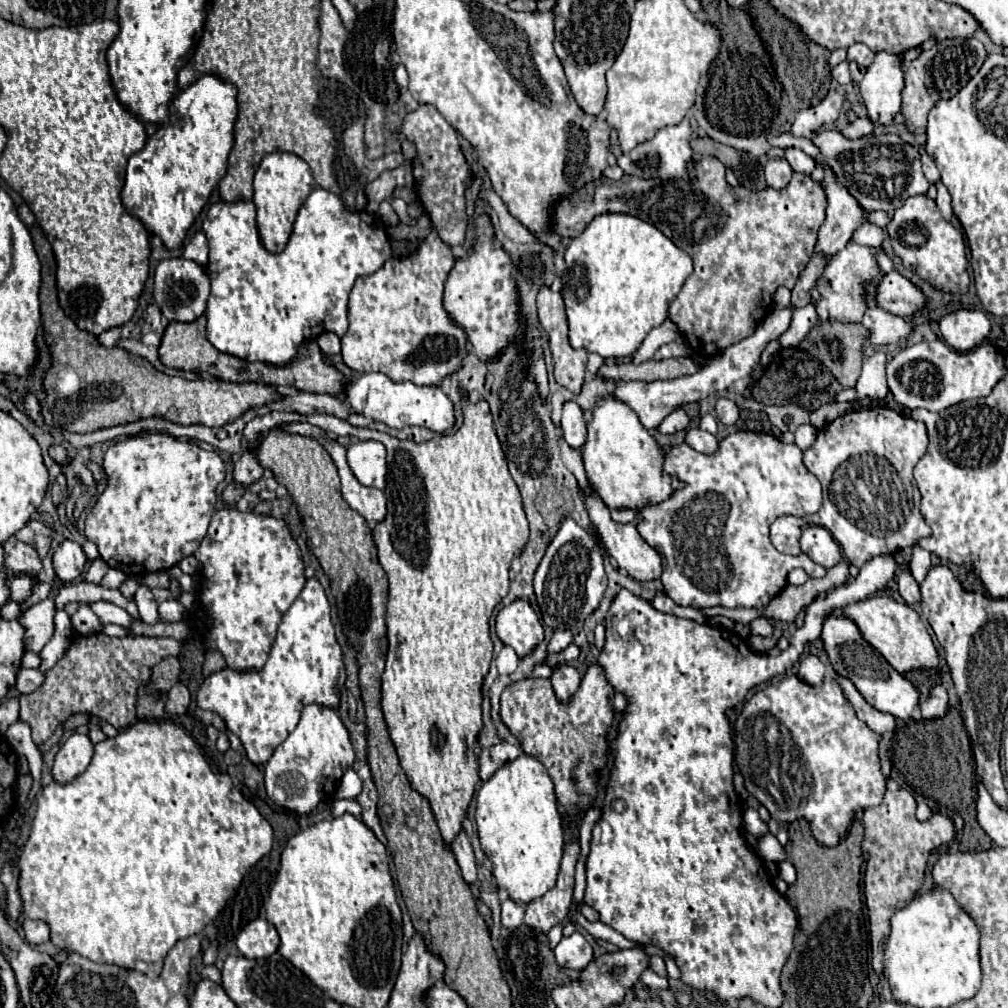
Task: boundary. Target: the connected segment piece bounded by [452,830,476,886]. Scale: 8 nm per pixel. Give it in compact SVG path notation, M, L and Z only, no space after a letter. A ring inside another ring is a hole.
M462 830L462 832L456 836L456 840L452 842L452 852L454 852L454 856L456 856L456 862L458 862L460 870L462 870L462 876L464 876L464 880L466 880L466 884L468 884L468 886L476 884L474 852L472 852L472 848L470 848L470 840L468 840L468 836L466 836L464 830Z

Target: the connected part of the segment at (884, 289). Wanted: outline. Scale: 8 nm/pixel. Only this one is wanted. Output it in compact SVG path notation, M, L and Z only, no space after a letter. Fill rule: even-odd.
M894 270L880 280L876 302L882 310L890 314L912 318L918 312L922 312L928 298L922 294L922 290L912 280L908 280L898 270Z

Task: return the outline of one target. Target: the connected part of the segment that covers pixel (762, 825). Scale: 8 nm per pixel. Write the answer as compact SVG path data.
M748 808L748 810L744 812L744 828L746 828L746 832L752 834L756 840L764 838L764 836L770 832L770 830L768 830L768 824L758 818L758 812L756 812L754 808Z

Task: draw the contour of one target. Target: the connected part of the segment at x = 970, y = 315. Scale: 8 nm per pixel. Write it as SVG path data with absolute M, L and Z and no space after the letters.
M956 310L940 320L940 332L948 346L958 352L976 348L990 334L990 320L980 310Z

